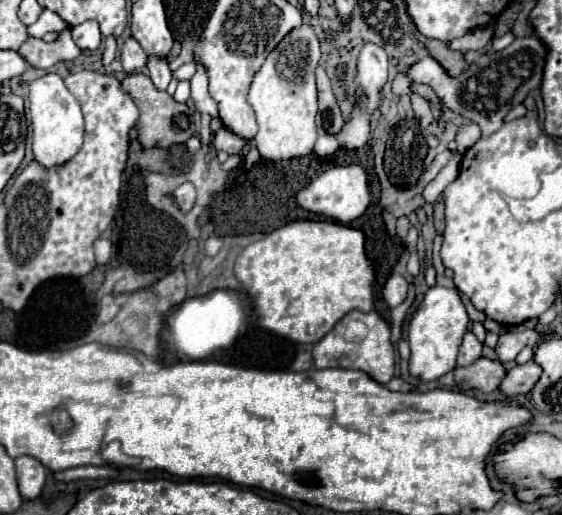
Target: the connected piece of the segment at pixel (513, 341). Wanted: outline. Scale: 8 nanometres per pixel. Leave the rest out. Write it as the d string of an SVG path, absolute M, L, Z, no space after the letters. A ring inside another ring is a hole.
M525 328L525 330L511 330L503 336L499 336L499 342L497 342L497 356L501 362L511 362L515 360L515 356L525 348L525 346L531 346L535 348L539 342L543 340L543 334L537 332L535 328Z

